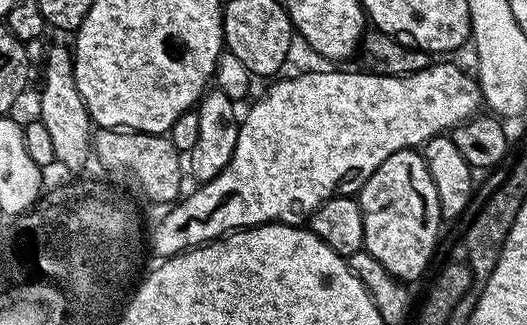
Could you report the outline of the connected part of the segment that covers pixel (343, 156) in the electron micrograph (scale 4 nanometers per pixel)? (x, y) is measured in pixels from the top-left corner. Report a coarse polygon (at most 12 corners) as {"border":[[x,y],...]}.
{"border":[[301,71],[150,232],[303,225],[482,108],[475,75]]}

